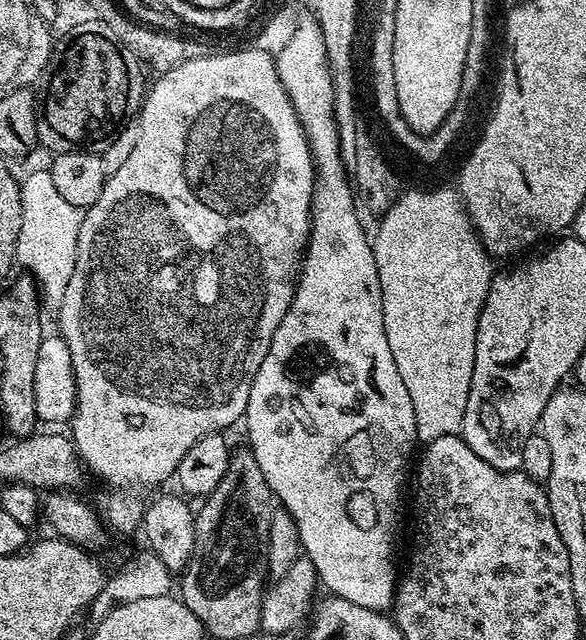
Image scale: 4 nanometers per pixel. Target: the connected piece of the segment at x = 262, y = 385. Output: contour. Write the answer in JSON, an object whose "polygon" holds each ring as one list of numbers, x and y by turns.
{"polygon":[[300,20,297,28,294,30,294,36,290,39,290,44,283,48,282,52,278,52,274,56,276,64,276,75,282,84,282,88,288,94,290,104,294,108,294,112,298,116,300,126,304,130,304,135,308,141,308,147,312,153,312,165,316,171,316,183,312,189,312,227,308,233,308,246,304,250,304,260,300,264,300,272,296,280,296,291,292,297,290,308,286,312,286,316,282,316,282,324,278,324,278,332,274,332,274,340,270,340,270,352,266,352,266,360,262,360,262,368,258,368,258,376,254,376,254,384,250,388,250,400,248,401,248,412,246,415,246,423,248,422,248,442,252,454,258,460,258,468,262,468,262,476,266,476,266,485,268,485,274,495,275,501,279,503,283,509,287,510,288,514,294,520,294,524,298,528,298,536,300,537,301,551,311,560,316,569,319,578,319,585,328,590,329,595,341,598,342,600,350,600,350,604,358,604,362,608,370,608,381,612,388,612,393,609,394,599,396,596,396,584,398,581,398,566,396,570,396,529,400,526,400,493,404,490,404,477,409,477,410,466,408,470,408,461,412,458,412,449,418,446,416,436,416,421,414,420,414,404,410,400,410,394,406,392,406,384,402,384,402,376,398,376,398,364,394,364,394,352,390,352,390,344,386,340,386,324,382,316,382,288,378,280,378,264,374,260,374,252,372,251,372,243,369,235,364,235,364,226,360,223,360,218,356,215,358,211,357,196,354,193,353,183,350,181,349,171,346,169,344,158,340,155,340,129,336,123,336,113,334,112,334,88,332,87,332,69,328,67,328,57,326,56,326,44,322,36,322,28,319,22,315,20]]}

